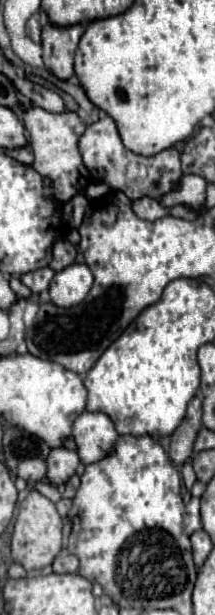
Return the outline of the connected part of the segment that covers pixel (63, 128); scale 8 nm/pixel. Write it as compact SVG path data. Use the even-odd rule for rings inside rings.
M39 107L27 109L25 113L21 113L21 119L23 119L27 131L31 133L31 147L33 147L33 155L35 155L35 161L31 167L37 173L41 173L43 177L53 179L53 191L59 201L63 201L63 203L69 201L75 193L79 193L81 189L85 189L89 185L89 171L85 169L79 149L77 149L77 141L85 131L85 125L73 111L55 115L45 109L39 109Z

